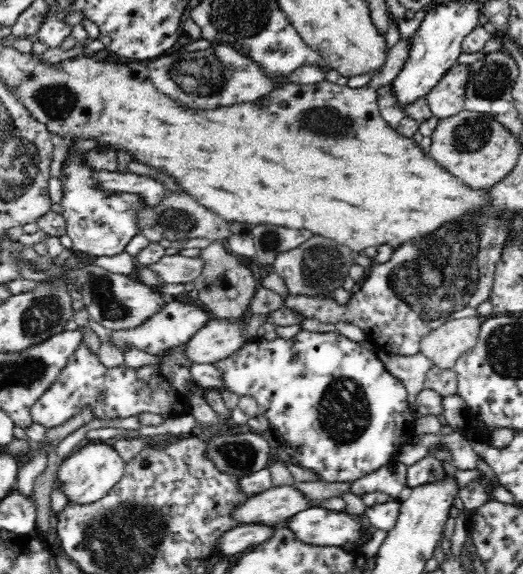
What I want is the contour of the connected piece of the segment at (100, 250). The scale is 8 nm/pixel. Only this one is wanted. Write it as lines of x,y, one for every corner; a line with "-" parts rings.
77,155
66,159
63,173
66,177
63,180
65,196
61,203
65,210
63,216
66,218
68,224
68,233
73,241
72,248
78,254
86,254
92,260
99,257
106,257
112,255
118,255
124,252
124,247
128,245
128,241
136,235
136,222
134,222
134,207
138,203
138,197
127,196
126,194
116,194
110,198
110,195
104,194
104,192
96,191
94,188
90,188
90,173
91,168
82,163
81,158
84,155

